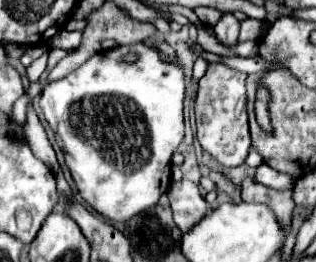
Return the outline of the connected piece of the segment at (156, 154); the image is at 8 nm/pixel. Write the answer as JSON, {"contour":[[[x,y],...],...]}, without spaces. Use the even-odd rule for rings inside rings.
{"contour":[[[131,43],[131,45],[119,45],[113,51],[99,51],[93,57],[89,57],[81,67],[77,67],[75,71],[71,71],[67,77],[59,79],[59,81],[51,81],[49,85],[45,85],[43,93],[41,93],[41,101],[39,107],[45,115],[47,121],[57,121],[55,133],[57,133],[57,143],[65,153],[65,163],[75,179],[75,185],[81,193],[81,197],[101,215],[113,219],[113,221],[129,221],[133,215],[157,205],[159,197],[163,193],[167,193],[169,185],[171,185],[171,155],[175,153],[175,149],[179,147],[179,143],[183,141],[183,133],[185,133],[185,123],[183,123],[183,97],[185,97],[185,73],[183,67],[177,61],[165,61],[161,59],[161,55],[147,47],[145,43]],[[127,53],[137,53],[139,61],[137,63],[125,63],[123,55]]]}

